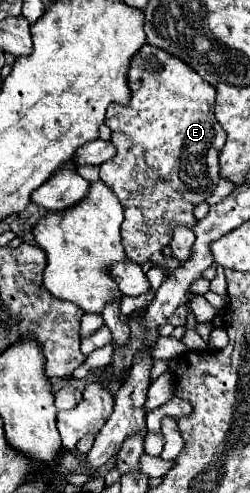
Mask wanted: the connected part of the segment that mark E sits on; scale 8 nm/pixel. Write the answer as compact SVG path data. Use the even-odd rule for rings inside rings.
M155 45L141 49L129 69L129 87L131 101L121 107L113 103L107 109L107 125L113 135L111 141L117 145L117 155L101 165L101 179L113 191L113 195L125 207L125 221L121 225L121 243L129 259L137 265L153 261L167 271L177 267L177 261L167 261L161 255L161 249L171 241L173 229L177 225L193 227L193 207L205 201L219 181L219 151L227 139L227 133L219 127L219 121L213 117L215 95L211 83L205 83L197 71L193 71L181 59L175 59L167 51Z

